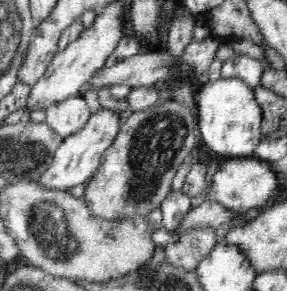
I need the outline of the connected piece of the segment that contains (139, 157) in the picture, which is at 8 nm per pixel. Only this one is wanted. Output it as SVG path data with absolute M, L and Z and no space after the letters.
M173 99L134 111L120 125L111 146L103 153L100 167L85 184L83 198L94 215L103 219L149 215L165 201L177 168L195 155L199 143L197 118L185 105Z

